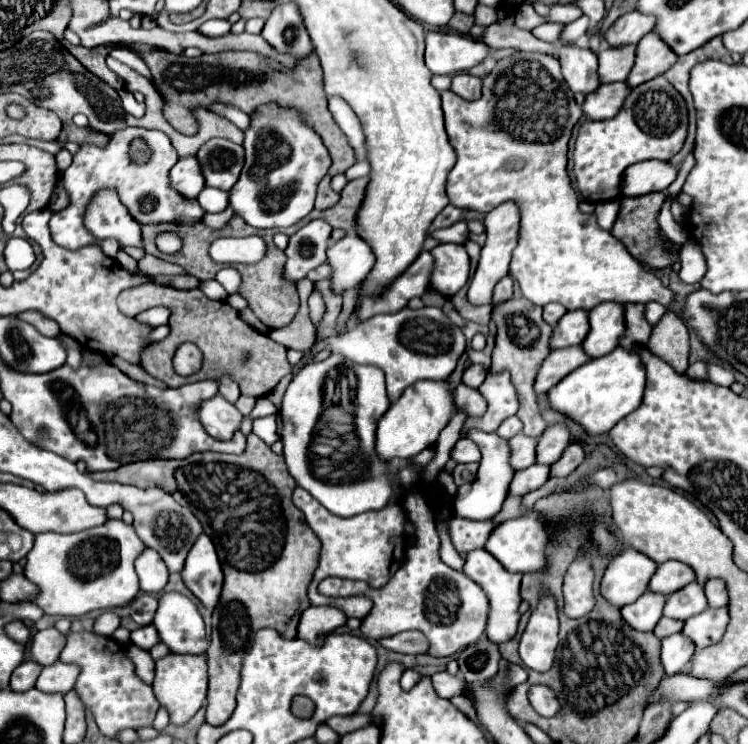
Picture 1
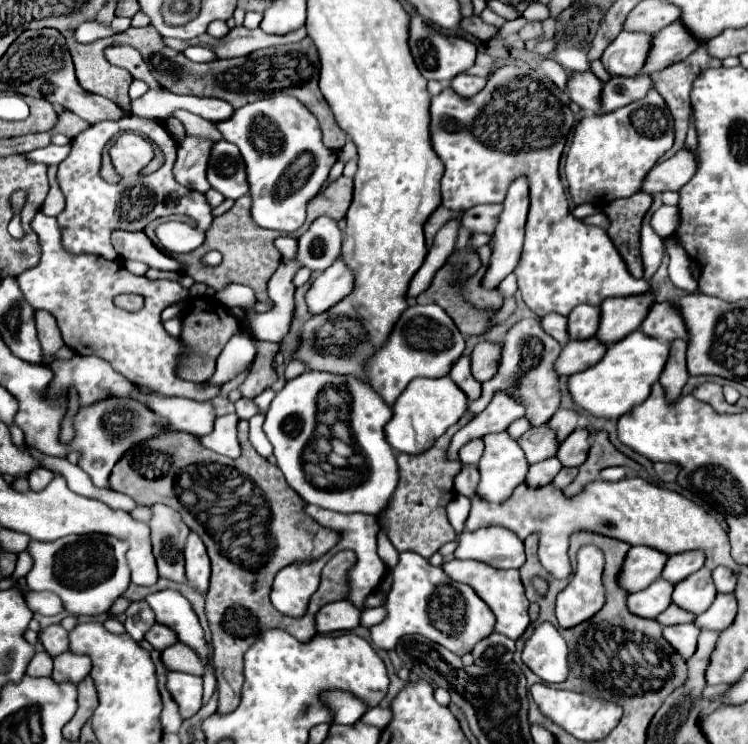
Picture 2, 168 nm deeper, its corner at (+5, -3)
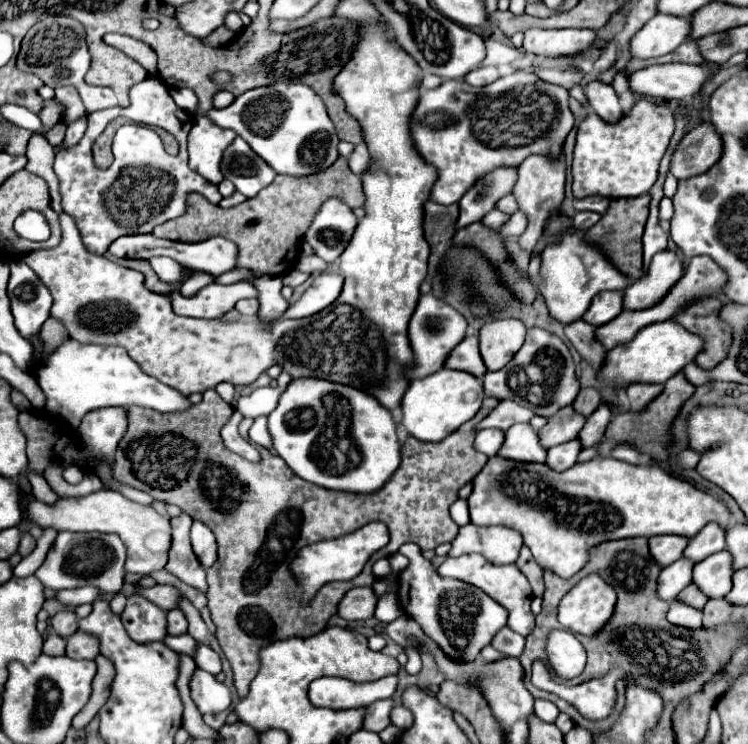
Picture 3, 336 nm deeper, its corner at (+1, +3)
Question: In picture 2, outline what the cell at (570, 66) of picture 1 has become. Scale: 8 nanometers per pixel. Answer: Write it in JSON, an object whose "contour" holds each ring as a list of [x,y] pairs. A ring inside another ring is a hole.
{"contour":[[[580,71],[572,73],[566,85],[568,97],[578,103],[586,111],[598,111],[600,109],[600,91],[602,81],[592,71]]]}

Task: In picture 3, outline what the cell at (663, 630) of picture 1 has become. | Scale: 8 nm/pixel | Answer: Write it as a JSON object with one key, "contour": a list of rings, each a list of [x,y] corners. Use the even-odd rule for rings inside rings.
{"contour":[[[690,583],[690,585],[678,595],[678,599],[684,601],[684,603],[688,603],[688,605],[692,605],[692,607],[696,607],[696,609],[702,609],[702,607],[706,605],[706,601],[708,601],[708,597],[702,595],[702,591],[698,589],[698,585],[694,585],[694,583]]]}

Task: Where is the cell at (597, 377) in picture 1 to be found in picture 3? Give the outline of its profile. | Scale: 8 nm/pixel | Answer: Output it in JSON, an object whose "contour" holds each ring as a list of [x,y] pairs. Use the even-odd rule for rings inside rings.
{"contour":[[[662,321],[644,327],[638,335],[624,345],[618,345],[608,351],[606,365],[598,371],[600,379],[616,389],[626,387],[630,383],[666,383],[670,377],[680,373],[686,363],[692,363],[696,355],[702,351],[702,337],[690,333],[676,321]]]}

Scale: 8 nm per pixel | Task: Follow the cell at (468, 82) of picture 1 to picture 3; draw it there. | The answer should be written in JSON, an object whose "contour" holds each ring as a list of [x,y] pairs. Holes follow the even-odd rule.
{"contour":[[[476,67],[474,71],[470,71],[464,81],[474,85],[474,87],[482,87],[482,85],[490,85],[500,77],[500,71],[496,67]]]}

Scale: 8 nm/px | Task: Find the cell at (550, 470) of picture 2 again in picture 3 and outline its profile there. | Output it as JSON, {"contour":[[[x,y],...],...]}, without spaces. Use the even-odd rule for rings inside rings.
{"contour":[[[580,439],[566,441],[566,443],[558,445],[558,447],[550,447],[546,465],[550,469],[554,469],[554,471],[566,471],[566,469],[570,469],[578,461],[578,453],[580,451],[582,451]]]}

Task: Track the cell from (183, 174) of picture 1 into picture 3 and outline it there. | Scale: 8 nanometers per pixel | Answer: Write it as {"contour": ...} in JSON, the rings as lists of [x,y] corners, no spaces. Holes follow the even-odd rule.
{"contour":[[[198,117],[188,135],[190,167],[210,183],[218,185],[224,179],[220,171],[222,155],[234,139],[236,139],[234,131],[218,127],[208,117]]]}

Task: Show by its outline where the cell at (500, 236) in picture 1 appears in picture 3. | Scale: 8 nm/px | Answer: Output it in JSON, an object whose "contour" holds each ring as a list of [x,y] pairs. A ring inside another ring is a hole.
{"contour":[[[564,151],[558,157],[546,157],[546,155],[530,155],[522,161],[518,167],[518,181],[514,185],[514,195],[518,199],[520,211],[528,215],[528,229],[520,235],[520,247],[532,251],[538,243],[538,239],[544,233],[544,225],[554,215],[562,201],[564,201],[564,181],[566,181],[566,159]]]}

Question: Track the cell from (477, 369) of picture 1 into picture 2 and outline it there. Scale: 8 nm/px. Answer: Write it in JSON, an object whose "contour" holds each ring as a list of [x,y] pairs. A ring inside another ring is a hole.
{"contour":[[[482,341],[474,347],[474,351],[472,351],[472,375],[476,381],[484,383],[484,381],[494,377],[494,373],[498,369],[498,361],[500,361],[500,349],[502,349],[502,345],[488,343],[488,341]]]}

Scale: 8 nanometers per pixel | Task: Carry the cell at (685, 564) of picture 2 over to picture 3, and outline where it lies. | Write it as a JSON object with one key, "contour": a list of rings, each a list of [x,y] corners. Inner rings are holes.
{"contour":[[[708,523],[698,535],[694,535],[694,539],[690,539],[690,543],[684,551],[684,557],[698,563],[712,553],[722,551],[726,547],[724,535],[726,535],[726,531],[722,531],[722,527],[718,527],[718,523]]]}

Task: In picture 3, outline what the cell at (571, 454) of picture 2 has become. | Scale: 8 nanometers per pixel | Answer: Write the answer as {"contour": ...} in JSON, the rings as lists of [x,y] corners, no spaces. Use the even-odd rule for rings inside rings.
{"contour":[[[602,403],[586,421],[586,425],[582,427],[578,439],[582,441],[582,447],[592,447],[596,445],[596,441],[600,441],[604,437],[604,431],[606,431],[606,425],[610,423],[612,419],[612,411],[606,403]]]}

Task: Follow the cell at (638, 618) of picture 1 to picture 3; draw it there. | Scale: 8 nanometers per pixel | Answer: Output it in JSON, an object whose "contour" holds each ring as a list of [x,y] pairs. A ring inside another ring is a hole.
{"contour":[[[680,557],[672,565],[664,567],[658,577],[658,597],[666,601],[676,599],[678,593],[692,583],[692,569],[694,563],[690,563],[690,559],[686,557]]]}

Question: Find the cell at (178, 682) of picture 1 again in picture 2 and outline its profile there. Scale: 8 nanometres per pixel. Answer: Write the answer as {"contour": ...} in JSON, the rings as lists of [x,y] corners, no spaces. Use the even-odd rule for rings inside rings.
{"contour":[[[168,671],[166,673],[166,689],[172,699],[180,707],[182,719],[190,719],[202,707],[202,677],[194,677],[190,673]]]}

